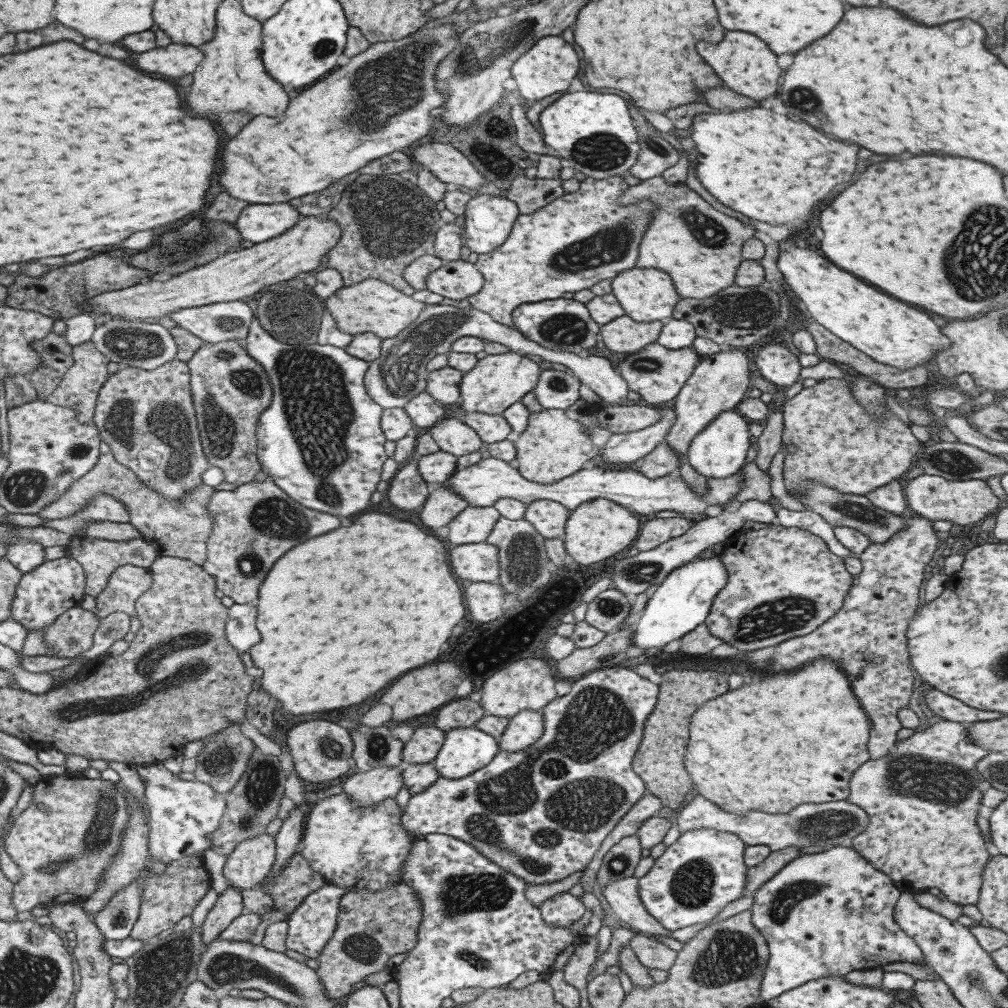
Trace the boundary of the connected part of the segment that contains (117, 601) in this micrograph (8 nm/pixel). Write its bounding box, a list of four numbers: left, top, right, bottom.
[95,564,152,618]

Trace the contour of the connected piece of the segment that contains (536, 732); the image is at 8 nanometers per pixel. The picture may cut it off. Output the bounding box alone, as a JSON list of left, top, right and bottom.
[498,710,542,750]

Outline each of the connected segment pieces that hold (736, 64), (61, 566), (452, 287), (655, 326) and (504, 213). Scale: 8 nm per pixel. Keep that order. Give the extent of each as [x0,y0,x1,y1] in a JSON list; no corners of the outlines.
[[695,32,781,104],[9,556,84,633],[425,259,482,300],[598,314,663,354],[462,189,518,254]]

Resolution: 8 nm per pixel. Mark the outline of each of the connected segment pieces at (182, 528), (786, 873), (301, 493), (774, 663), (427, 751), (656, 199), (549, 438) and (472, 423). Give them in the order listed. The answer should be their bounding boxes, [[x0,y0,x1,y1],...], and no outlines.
[[37,440,215,567],[748,846,923,1003],[241,318,387,516],[767,510,937,759],[402,726,444,765],[617,175,754,299],[512,409,600,484],[460,412,510,443]]

